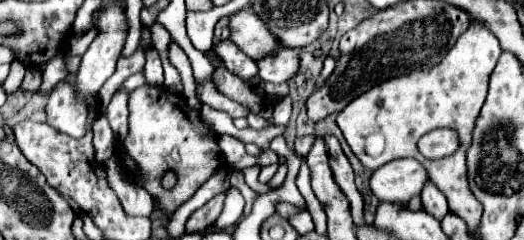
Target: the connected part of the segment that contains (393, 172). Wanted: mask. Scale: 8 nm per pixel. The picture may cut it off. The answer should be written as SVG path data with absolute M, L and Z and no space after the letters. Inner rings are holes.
M395 159L371 175L371 189L381 201L407 203L421 193L427 181L429 175L419 161Z

